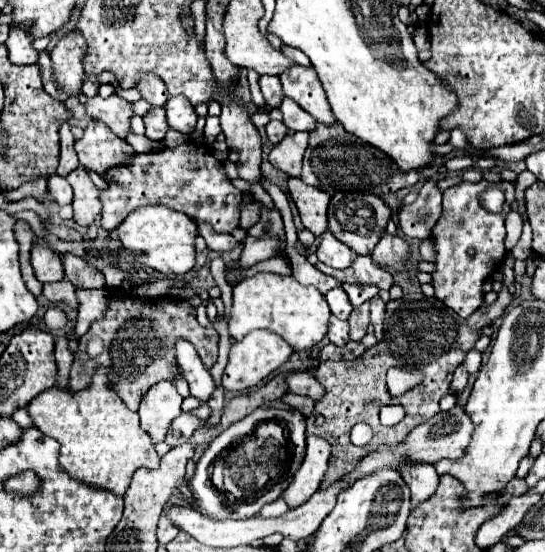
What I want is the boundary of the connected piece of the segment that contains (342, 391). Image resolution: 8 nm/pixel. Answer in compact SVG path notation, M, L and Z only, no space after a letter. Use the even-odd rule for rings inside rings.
M503 289L499 291L495 303L481 305L471 317L463 319L435 297L425 297L423 293L403 295L401 299L387 303L385 339L381 343L367 349L351 363L321 363L315 371L315 377L323 383L327 393L319 403L315 403L313 415L307 417L307 433L319 435L321 439L327 439L327 443L331 443L329 469L321 481L321 489L333 485L341 475L345 475L345 471L351 471L371 449L401 443L413 427L437 415L439 399L447 393L455 367L461 365L465 355L475 347L475 341L481 337L481 329L489 327L497 317L501 317L511 299L513 297L509 295L509 291ZM391 367L403 367L409 371L419 369L425 373L425 379L419 387L407 391L405 395L391 397L385 385L385 373ZM383 405L401 405L405 409L405 419L395 427L383 427L379 423L379 409ZM359 421L365 421L373 427L373 439L364 447L355 446L349 441L351 427Z

